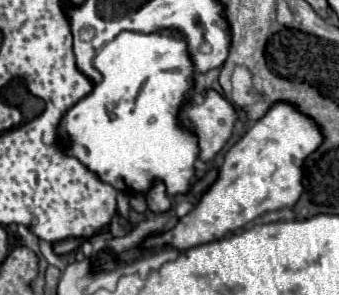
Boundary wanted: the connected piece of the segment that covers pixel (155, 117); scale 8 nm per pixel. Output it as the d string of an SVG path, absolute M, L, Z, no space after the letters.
M122 31L96 53L94 65L102 73L102 83L94 85L92 93L68 109L58 125L58 139L66 141L64 153L80 159L104 183L110 183L118 191L144 193L152 185L152 179L162 179L166 183L168 195L186 193L188 181L194 175L198 143L196 135L178 123L178 109L186 91L190 89L194 75L184 39L172 31L150 35Z

